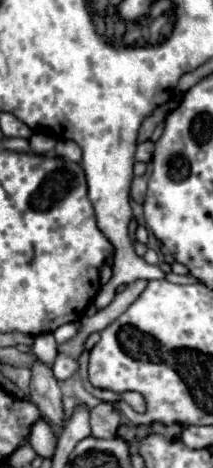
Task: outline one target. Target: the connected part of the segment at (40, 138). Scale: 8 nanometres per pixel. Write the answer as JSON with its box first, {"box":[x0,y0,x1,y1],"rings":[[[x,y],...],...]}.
{"box":[31,132,55,154],"rings":[[[35,132],[31,136],[31,152],[33,154],[49,154],[55,146],[55,140],[45,132]]]}

